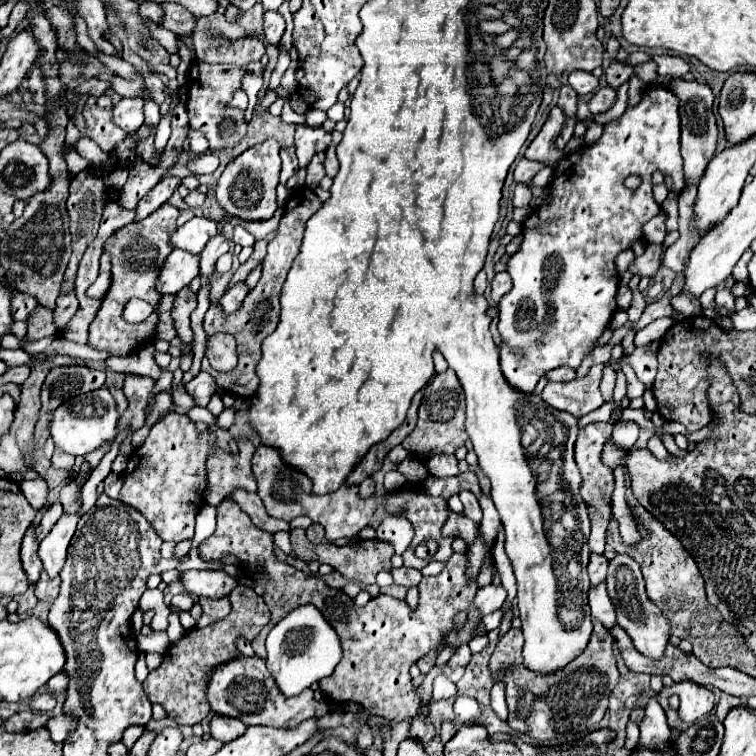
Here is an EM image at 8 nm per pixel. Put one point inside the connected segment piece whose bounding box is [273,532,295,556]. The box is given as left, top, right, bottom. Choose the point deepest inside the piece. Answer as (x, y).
(281, 539)

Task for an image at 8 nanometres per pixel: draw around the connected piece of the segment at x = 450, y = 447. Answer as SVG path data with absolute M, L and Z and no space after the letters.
M449 368L443 374L435 374L433 380L423 390L423 400L419 406L419 420L415 430L405 438L403 448L419 458L429 458L435 454L455 454L467 440L465 432L465 396L457 374Z

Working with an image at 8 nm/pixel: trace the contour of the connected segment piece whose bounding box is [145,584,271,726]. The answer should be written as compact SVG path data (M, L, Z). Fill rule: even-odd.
M243 584L235 588L235 594L231 594L229 600L231 612L228 616L205 628L187 630L179 642L169 644L161 666L149 672L149 676L145 678L147 698L153 704L163 704L167 714L181 726L193 726L211 714L211 706L207 700L207 682L211 670L217 668L217 664L225 664L240 655L236 648L238 636L247 637L252 642L271 618L271 612L263 598L259 598L251 588Z

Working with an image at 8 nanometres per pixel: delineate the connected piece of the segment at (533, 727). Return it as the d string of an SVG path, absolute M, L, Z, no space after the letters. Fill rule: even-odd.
M593 620L593 634L589 640L587 650L575 658L565 670L559 670L559 674L531 674L523 666L523 634L519 628L511 628L497 644L493 656L491 656L491 672L497 676L497 680L505 680L507 684L507 706L509 706L509 718L507 724L519 732L527 734L535 740L579 740L585 734L591 732L591 728L603 718L607 710L607 700L611 696L611 690L619 682L619 670L613 656L615 640L609 634L607 628L599 620ZM513 664L513 672L505 672L505 666Z

